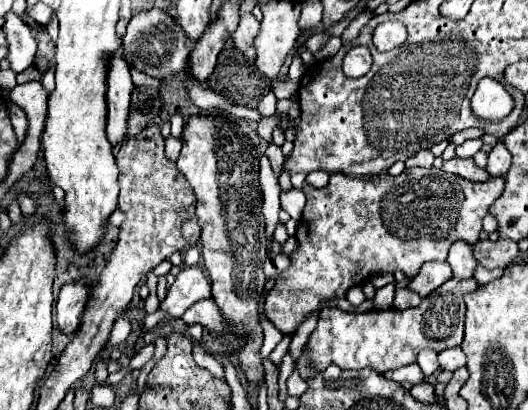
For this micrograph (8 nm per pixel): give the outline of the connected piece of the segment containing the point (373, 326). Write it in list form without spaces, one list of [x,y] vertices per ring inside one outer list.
[[[452,277],[444,285],[440,285],[440,289],[434,289],[428,297],[424,297],[418,307],[404,309],[404,311],[392,307],[386,311],[372,309],[372,311],[364,311],[364,313],[348,313],[348,311],[342,311],[338,307],[332,307],[332,309],[326,307],[320,311],[318,327],[314,329],[314,333],[310,335],[310,339],[302,351],[302,357],[298,361],[298,371],[304,379],[308,379],[308,377],[312,377],[314,369],[324,369],[330,363],[336,363],[340,369],[372,367],[380,373],[386,373],[390,369],[396,369],[396,367],[402,367],[408,363],[416,363],[416,355],[422,349],[432,349],[432,351],[440,353],[448,347],[458,347],[462,343],[462,337],[464,337],[464,313],[466,313],[462,295],[466,291],[474,291],[476,287],[478,287],[478,283],[474,279]]]

